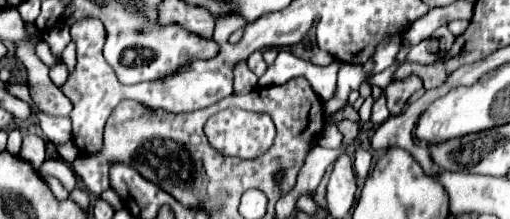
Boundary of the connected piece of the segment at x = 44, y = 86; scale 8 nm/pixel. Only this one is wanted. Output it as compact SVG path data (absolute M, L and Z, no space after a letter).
M27 43L17 47L17 59L23 63L27 71L27 87L31 99L37 105L37 111L51 117L69 117L71 111L69 99L61 95L59 87L53 85L53 81L49 79L49 69L39 61L33 49L27 47Z

